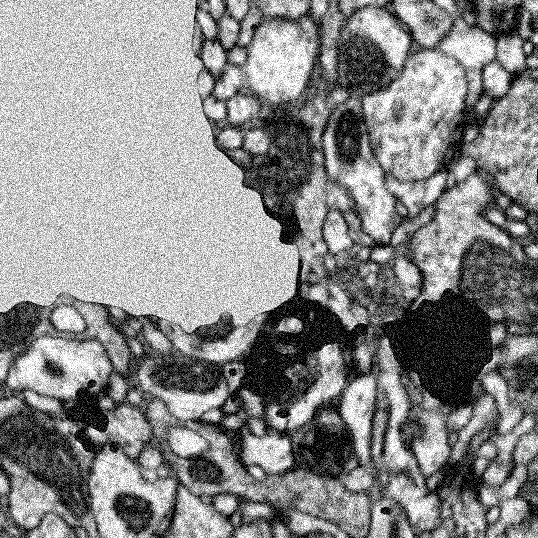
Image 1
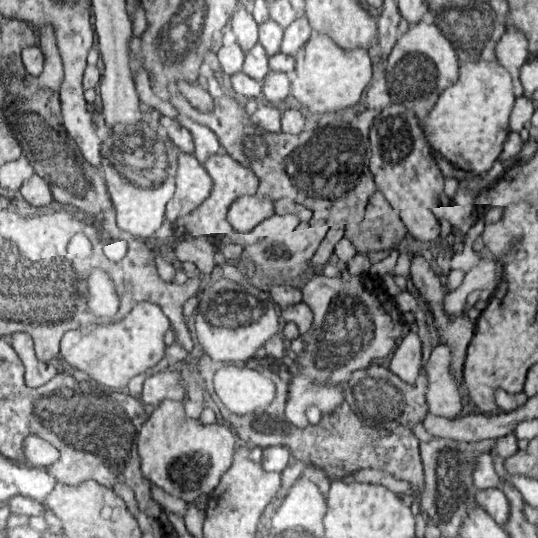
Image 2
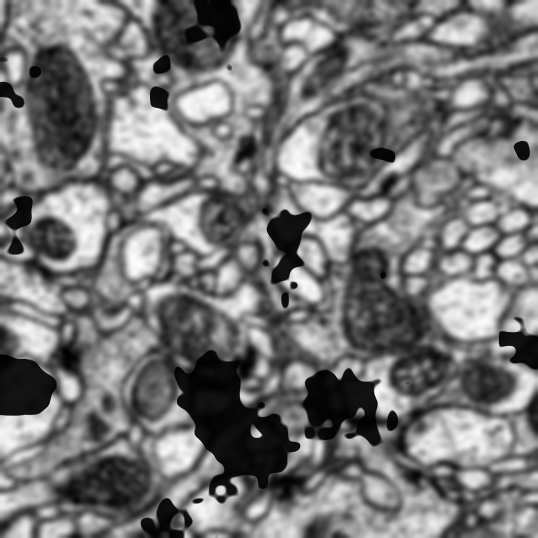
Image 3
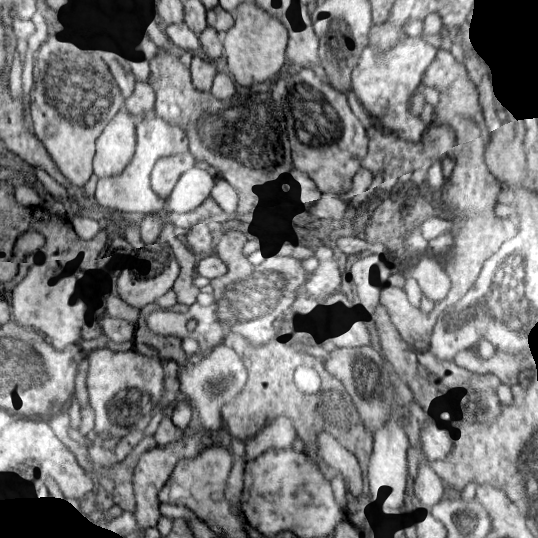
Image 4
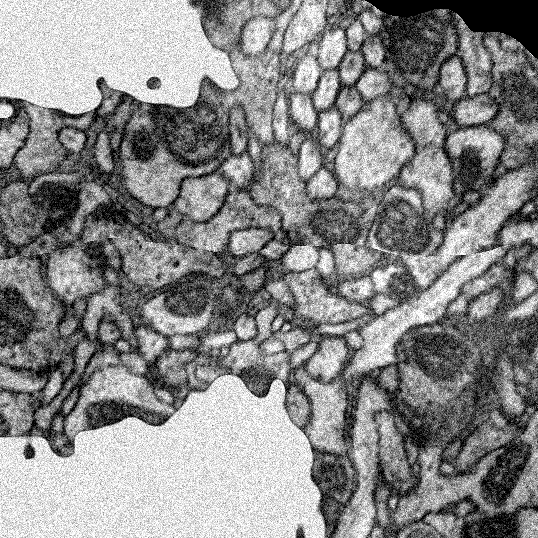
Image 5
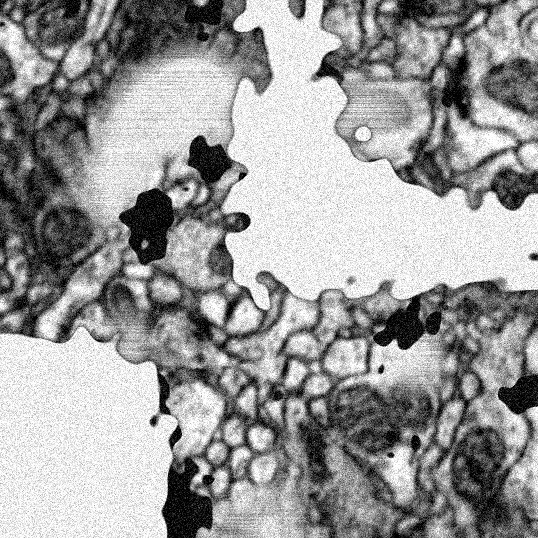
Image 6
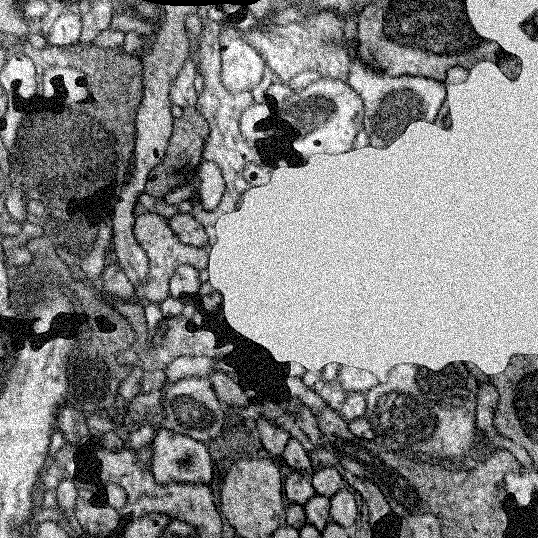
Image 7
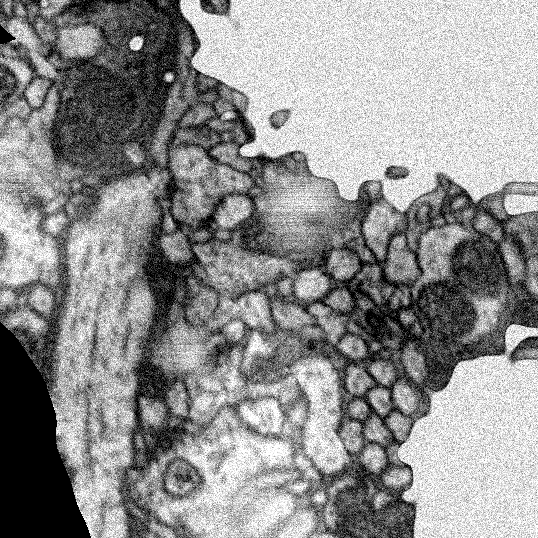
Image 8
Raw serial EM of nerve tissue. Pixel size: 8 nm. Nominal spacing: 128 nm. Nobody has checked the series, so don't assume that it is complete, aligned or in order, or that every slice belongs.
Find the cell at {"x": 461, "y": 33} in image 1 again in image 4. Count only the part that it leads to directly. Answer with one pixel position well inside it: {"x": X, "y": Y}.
{"x": 432, "y": 25}

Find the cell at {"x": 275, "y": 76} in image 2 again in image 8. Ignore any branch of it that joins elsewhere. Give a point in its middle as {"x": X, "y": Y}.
{"x": 358, "y": 381}

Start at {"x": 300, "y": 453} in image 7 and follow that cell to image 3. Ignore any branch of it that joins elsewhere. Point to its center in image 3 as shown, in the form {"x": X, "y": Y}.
{"x": 419, "y": 262}

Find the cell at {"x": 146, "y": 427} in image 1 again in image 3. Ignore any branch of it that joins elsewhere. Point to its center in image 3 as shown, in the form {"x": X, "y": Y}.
{"x": 123, "y": 181}

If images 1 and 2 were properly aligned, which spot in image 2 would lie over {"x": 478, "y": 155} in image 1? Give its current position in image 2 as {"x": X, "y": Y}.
{"x": 534, "y": 149}

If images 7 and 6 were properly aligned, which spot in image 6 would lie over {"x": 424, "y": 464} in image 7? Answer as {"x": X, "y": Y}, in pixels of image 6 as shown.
{"x": 356, "y": 469}

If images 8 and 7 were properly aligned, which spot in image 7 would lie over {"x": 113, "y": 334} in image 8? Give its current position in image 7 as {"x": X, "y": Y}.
{"x": 58, "y": 355}

